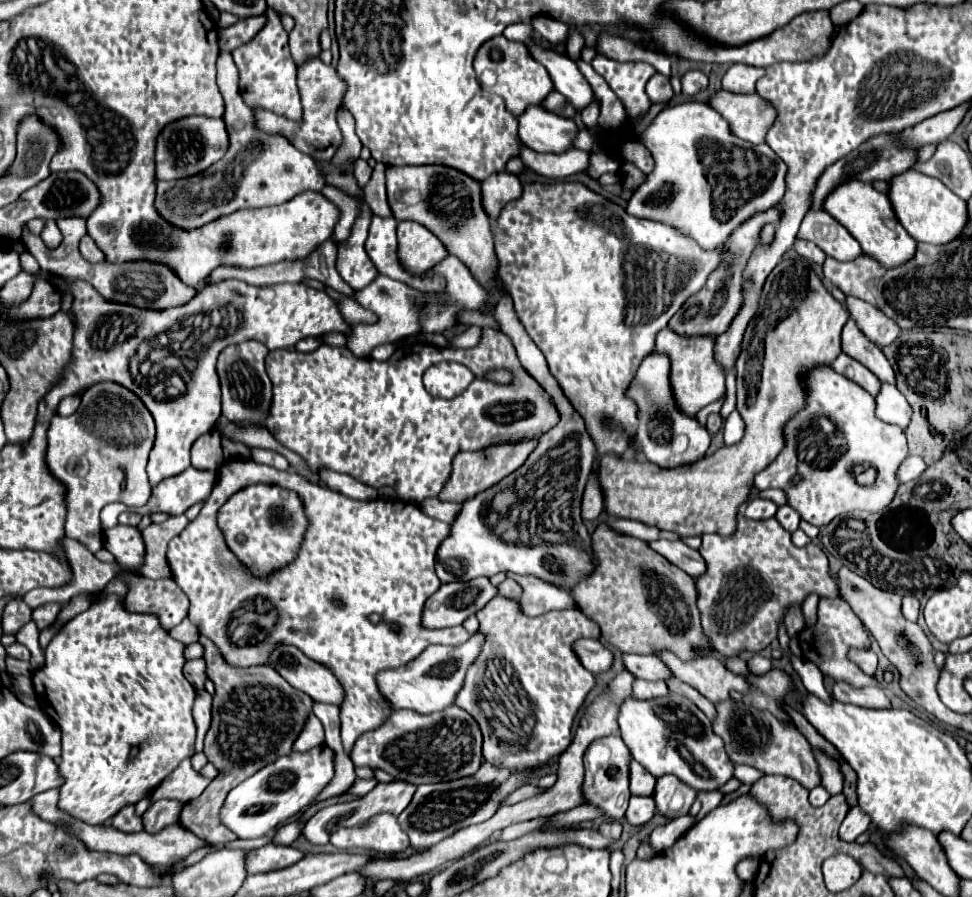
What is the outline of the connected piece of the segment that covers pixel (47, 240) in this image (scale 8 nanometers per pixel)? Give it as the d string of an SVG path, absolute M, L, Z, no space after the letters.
M46 222L46 226L44 226L40 238L44 240L44 244L46 244L48 248L56 248L56 246L60 246L60 242L62 242L62 234L60 234L56 222Z

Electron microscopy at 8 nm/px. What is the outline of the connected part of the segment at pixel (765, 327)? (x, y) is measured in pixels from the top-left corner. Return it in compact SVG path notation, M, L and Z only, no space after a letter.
M788 250L776 268L766 278L760 290L760 310L744 332L742 352L736 360L736 386L738 386L738 412L746 422L744 438L734 446L724 446L712 456L704 456L700 462L692 462L680 468L660 468L648 460L632 460L616 454L604 454L598 458L600 484L604 490L606 512L616 518L640 520L660 530L670 530L680 536L702 534L734 534L740 506L750 500L754 490L752 478L764 470L784 450L784 426L806 406L808 384L806 376L818 366L830 366L842 352L842 328L848 322L848 310L832 298L822 280L812 270L810 262L800 258L794 250Z

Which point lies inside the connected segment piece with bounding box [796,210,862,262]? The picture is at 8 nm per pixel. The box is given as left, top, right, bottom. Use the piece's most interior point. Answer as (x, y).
(819, 227)

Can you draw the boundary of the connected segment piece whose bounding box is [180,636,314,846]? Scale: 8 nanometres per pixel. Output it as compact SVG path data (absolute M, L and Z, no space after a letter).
M200 636L198 642L206 648L204 660L208 664L208 678L216 686L212 702L212 724L204 740L204 754L220 774L196 800L184 804L180 824L198 838L224 846L226 842L236 840L236 834L232 834L232 830L228 830L228 826L224 826L218 816L224 798L242 780L292 750L292 742L302 732L314 702L304 692L292 688L274 668L232 668L228 662L224 662L224 656L220 656L220 650L216 650L216 644L210 638Z

